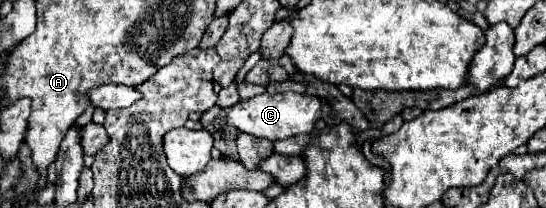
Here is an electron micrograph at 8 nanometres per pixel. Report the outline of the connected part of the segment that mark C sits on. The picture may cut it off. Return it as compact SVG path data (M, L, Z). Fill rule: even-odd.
M284 92L284 94L260 94L248 100L238 100L228 112L226 112L226 124L258 136L258 138L266 138L270 142L276 140L286 140L292 138L296 134L308 134L314 130L316 120L320 118L320 100L308 94L296 94L296 92Z

